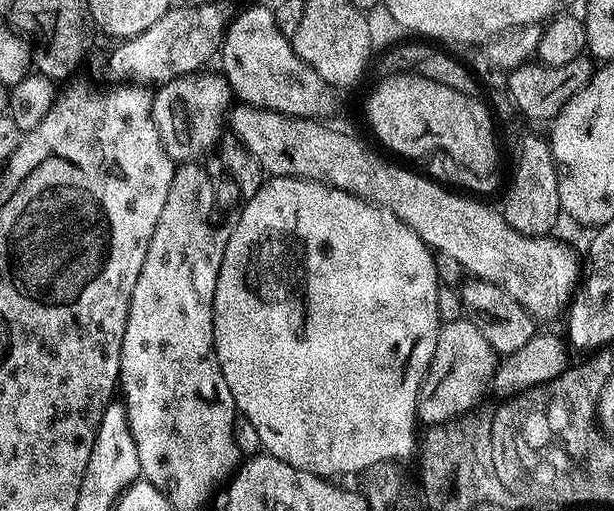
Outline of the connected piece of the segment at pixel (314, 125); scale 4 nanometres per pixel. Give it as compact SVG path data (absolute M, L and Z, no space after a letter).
M239 103L228 113L228 128L239 136L241 143L256 158L263 173L270 176L291 176L301 180L311 180L344 190L361 200L375 204L392 213L404 222L432 250L443 252L456 258L462 269L473 279L499 284L505 292L512 294L520 306L534 317L535 321L550 320L569 309L580 288L580 268L578 272L578 252L562 240L550 236L521 236L502 217L497 207L489 208L481 204L481 199L459 194L421 171L409 172L390 160L385 160L378 152L373 152L362 140L357 140L350 132L329 128L322 120L308 120L304 117L285 116L270 109L256 108L250 104Z

